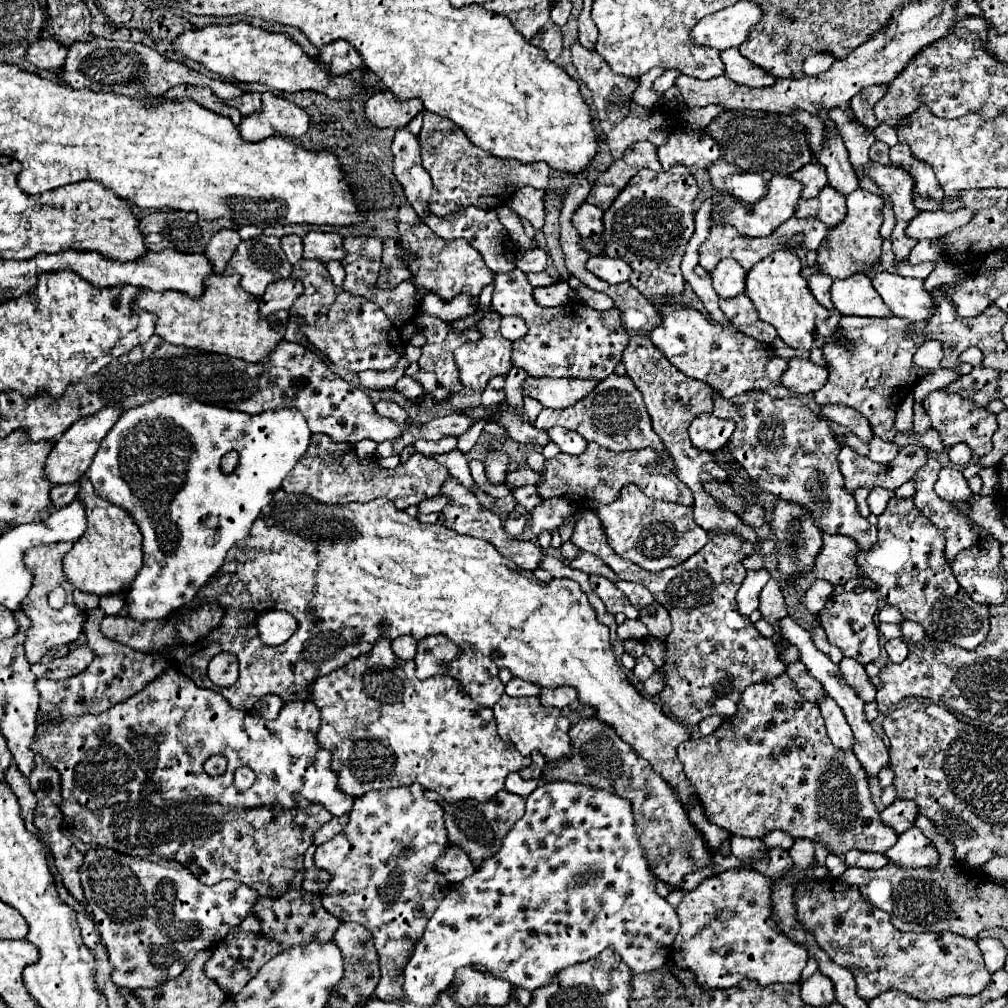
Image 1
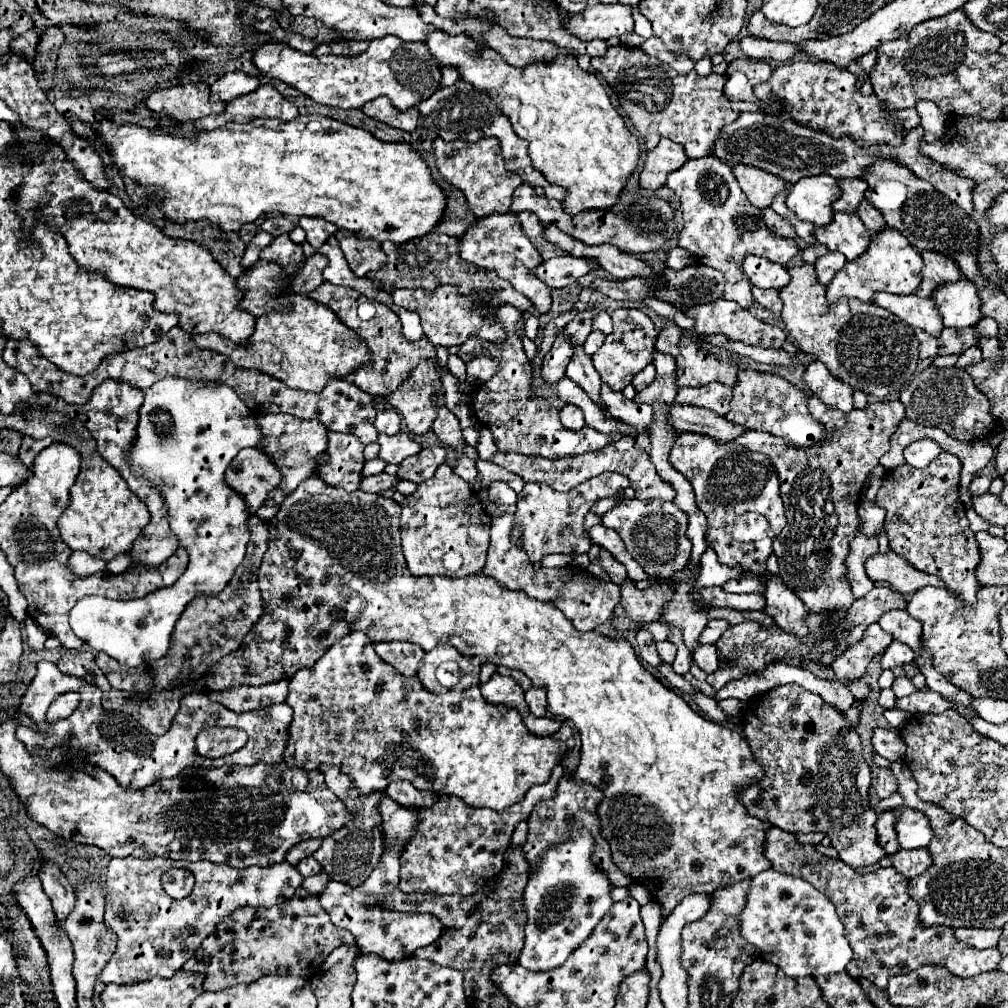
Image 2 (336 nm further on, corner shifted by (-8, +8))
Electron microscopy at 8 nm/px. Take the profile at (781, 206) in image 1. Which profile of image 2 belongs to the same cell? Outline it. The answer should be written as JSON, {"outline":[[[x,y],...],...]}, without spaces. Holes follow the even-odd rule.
{"outline":[[[828,176],[800,178],[792,184],[786,198],[786,206],[796,214],[798,220],[808,220],[816,226],[826,226],[832,220],[832,202],[836,200],[838,180]]]}

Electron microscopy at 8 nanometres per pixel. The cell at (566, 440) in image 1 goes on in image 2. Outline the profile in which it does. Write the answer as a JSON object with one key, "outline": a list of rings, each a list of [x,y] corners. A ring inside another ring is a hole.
{"outline":[[[566,404],[560,410],[560,420],[562,420],[564,428],[568,428],[568,430],[582,430],[584,428],[582,410],[578,406],[574,406],[574,404]]]}

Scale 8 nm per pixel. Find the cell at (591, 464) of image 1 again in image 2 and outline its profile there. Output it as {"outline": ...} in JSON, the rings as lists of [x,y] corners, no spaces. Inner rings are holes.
{"outline":[[[630,436],[620,438],[618,442],[610,442],[602,450],[594,450],[594,452],[586,452],[586,454],[578,454],[578,456],[568,456],[568,458],[550,460],[550,458],[540,458],[540,456],[520,456],[520,454],[496,452],[496,456],[492,460],[498,466],[504,466],[506,470],[518,474],[524,482],[546,482],[548,486],[552,486],[554,490],[560,490],[560,492],[566,492],[566,490],[574,488],[576,484],[580,484],[592,476],[598,476],[604,470],[610,470],[610,472],[618,472],[618,474],[628,476],[630,486],[636,490],[636,498],[674,500],[674,496],[676,496],[676,490],[672,490],[672,486],[656,474],[656,468],[652,466],[648,454]]]}

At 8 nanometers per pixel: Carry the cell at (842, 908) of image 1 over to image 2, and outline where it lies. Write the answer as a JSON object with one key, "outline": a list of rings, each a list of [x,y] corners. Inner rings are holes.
{"outline":[[[776,826],[766,830],[764,856],[772,862],[774,870],[808,880],[816,890],[834,902],[844,924],[846,940],[854,952],[854,958],[846,966],[846,972],[852,978],[868,978],[882,990],[890,976],[908,974],[924,964],[944,966],[954,976],[970,978],[996,970],[1002,960],[996,948],[976,950],[956,940],[952,928],[922,928],[918,924],[918,904],[906,892],[908,880],[894,868],[878,868],[870,874],[858,874],[840,858],[826,858],[812,844],[798,844],[792,840],[792,832],[784,832]]]}

